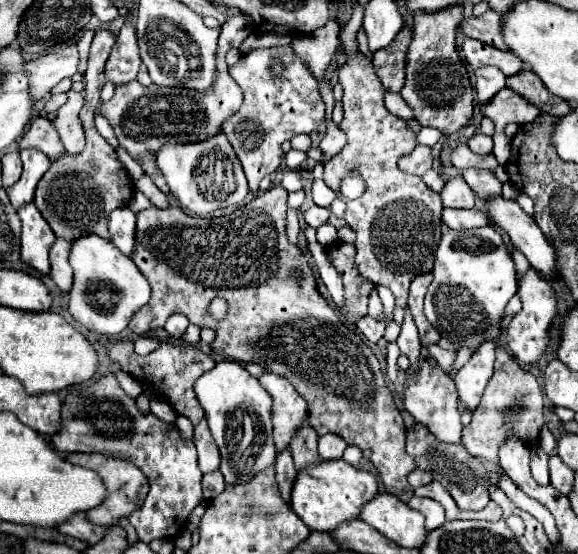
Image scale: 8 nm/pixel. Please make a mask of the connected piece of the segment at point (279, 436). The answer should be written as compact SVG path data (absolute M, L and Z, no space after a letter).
M263 372L259 382L273 396L273 412L275 412L273 440L275 440L275 450L279 454L289 446L291 438L307 420L309 406L299 396L299 392L291 388L289 380L283 380L283 376L275 376L273 372Z

